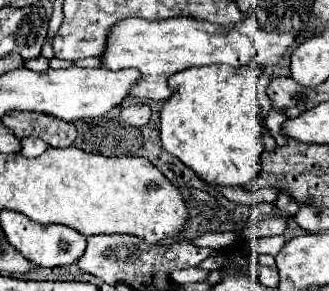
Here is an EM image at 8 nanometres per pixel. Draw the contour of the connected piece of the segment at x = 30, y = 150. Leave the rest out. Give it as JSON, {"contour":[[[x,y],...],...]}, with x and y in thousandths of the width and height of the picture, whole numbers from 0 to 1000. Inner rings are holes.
{"contour":[[[85,467],[85,474],[67,474],[61,529],[79,543],[103,543],[103,536],[122,536],[140,509],[146,509],[146,495],[134,481],[116,481],[109,467]]]}

